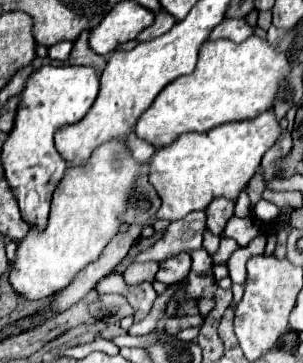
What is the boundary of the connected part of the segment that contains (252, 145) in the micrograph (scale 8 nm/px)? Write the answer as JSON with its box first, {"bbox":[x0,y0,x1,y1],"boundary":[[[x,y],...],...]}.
{"bbox":[149,110,281,224],"boundary":[[[265,110],[261,114],[257,114],[251,120],[241,120],[241,122],[227,122],[221,126],[215,126],[207,132],[189,132],[189,134],[181,134],[179,138],[175,138],[169,146],[163,146],[161,150],[157,150],[151,160],[149,160],[149,182],[153,184],[153,188],[157,190],[159,198],[161,198],[161,208],[157,212],[157,216],[152,220],[152,224],[156,220],[179,220],[189,212],[195,210],[205,210],[209,206],[209,202],[217,196],[225,196],[229,200],[237,200],[239,192],[247,186],[247,182],[251,180],[251,176],[255,174],[255,170],[261,164],[263,154],[275,144],[275,140],[281,134],[281,126],[275,120],[275,114],[271,110]]]}

